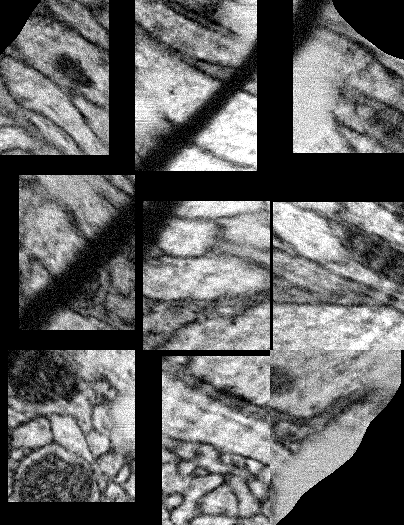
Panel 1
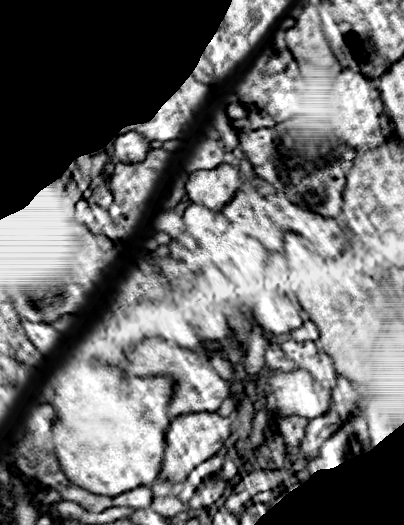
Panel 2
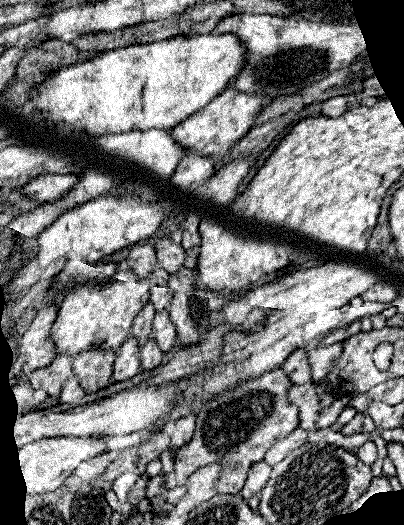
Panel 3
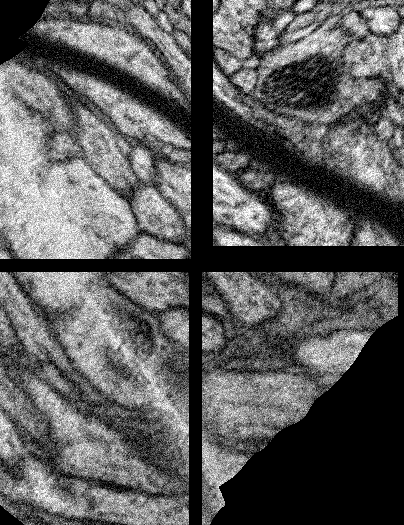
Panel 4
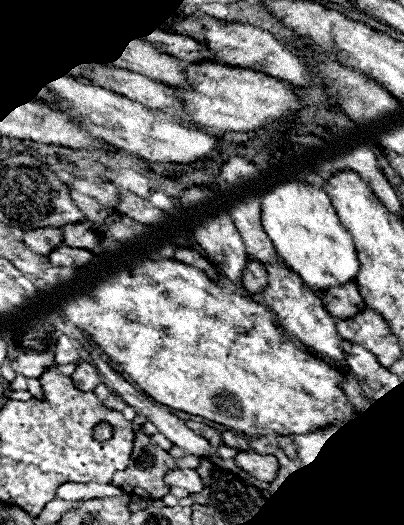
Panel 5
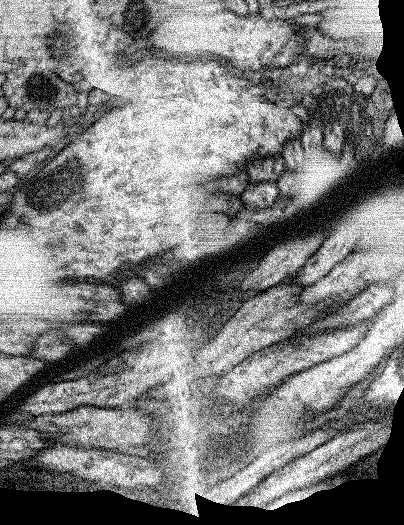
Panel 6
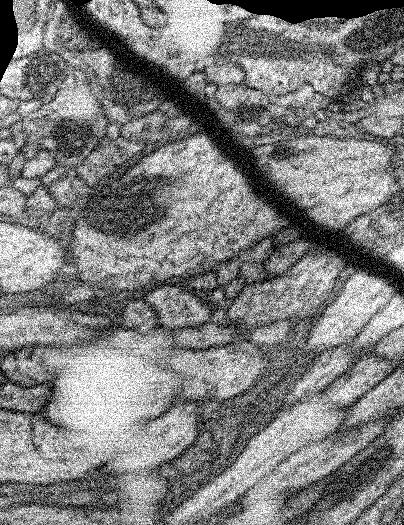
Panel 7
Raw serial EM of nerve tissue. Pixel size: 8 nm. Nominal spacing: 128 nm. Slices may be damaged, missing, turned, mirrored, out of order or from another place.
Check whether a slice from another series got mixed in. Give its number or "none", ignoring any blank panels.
2

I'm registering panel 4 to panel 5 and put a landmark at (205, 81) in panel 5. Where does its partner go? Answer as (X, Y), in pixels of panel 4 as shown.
(226, 414)

